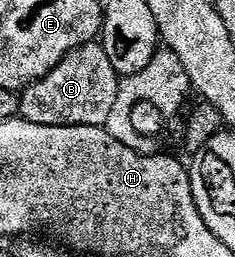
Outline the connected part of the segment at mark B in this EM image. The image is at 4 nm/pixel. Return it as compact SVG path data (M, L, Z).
M100 43L80 46L68 54L45 78L25 88L18 113L26 122L44 126L99 126L110 118L121 80Z

